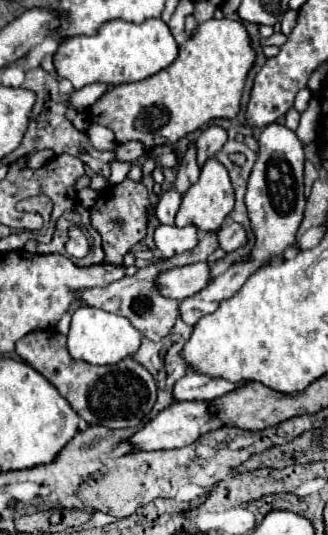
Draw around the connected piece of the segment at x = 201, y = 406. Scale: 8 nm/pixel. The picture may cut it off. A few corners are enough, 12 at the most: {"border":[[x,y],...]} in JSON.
{"border":[[210,401],[174,403],[128,439],[132,451],[194,443]]}

